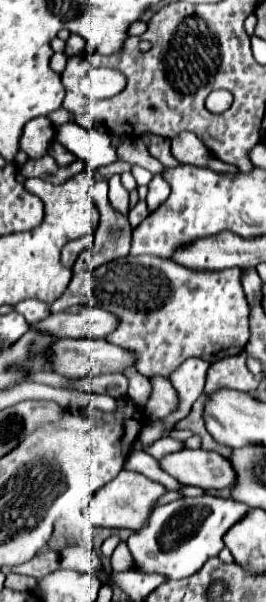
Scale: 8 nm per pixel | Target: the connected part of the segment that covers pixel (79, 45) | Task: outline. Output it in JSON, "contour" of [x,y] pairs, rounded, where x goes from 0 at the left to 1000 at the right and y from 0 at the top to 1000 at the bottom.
{"contour":[[[263,58],[263,65],[248,68],[248,78],[241,78],[241,91],[301,91],[308,85],[316,85],[316,78],[323,78],[323,71],[316,71],[316,65],[301,65],[293,58]]]}

